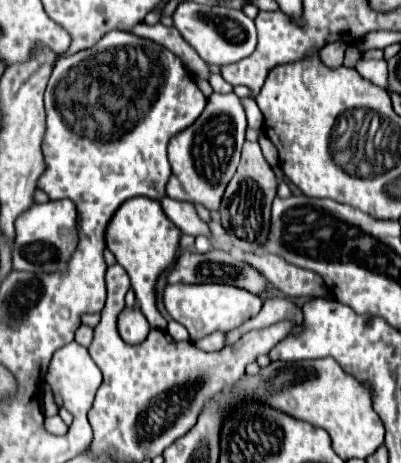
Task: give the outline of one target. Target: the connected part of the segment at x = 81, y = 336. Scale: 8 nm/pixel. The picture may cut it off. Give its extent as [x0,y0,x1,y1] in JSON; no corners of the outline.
[75,324,93,346]

